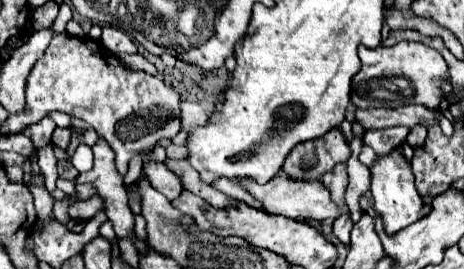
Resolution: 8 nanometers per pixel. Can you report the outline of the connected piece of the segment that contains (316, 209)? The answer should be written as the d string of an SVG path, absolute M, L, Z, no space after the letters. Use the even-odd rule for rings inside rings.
M285 173L275 175L271 181L267 183L257 183L251 177L239 179L237 181L255 201L259 201L263 205L263 209L267 213L277 213L277 215L285 215L291 219L315 219L315 221L323 221L323 219L337 219L339 215L347 213L347 205L345 207L337 207L331 199L327 189L323 189L323 185L319 181L303 181L303 179L291 179Z

